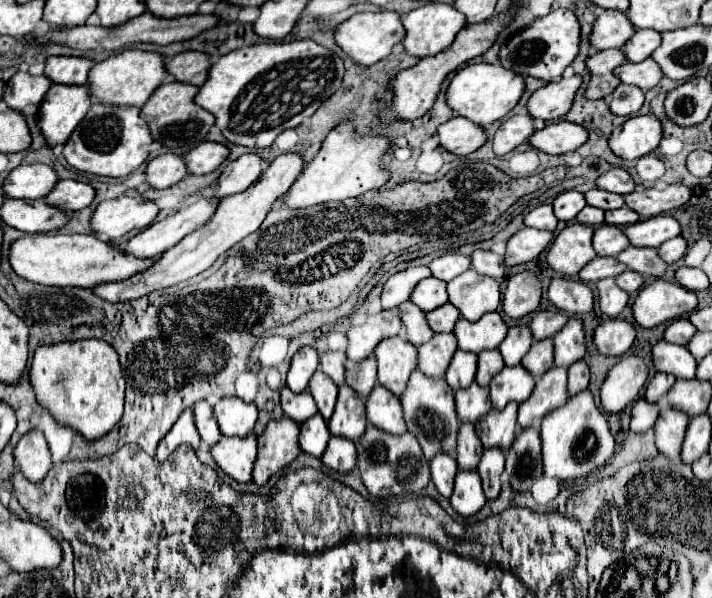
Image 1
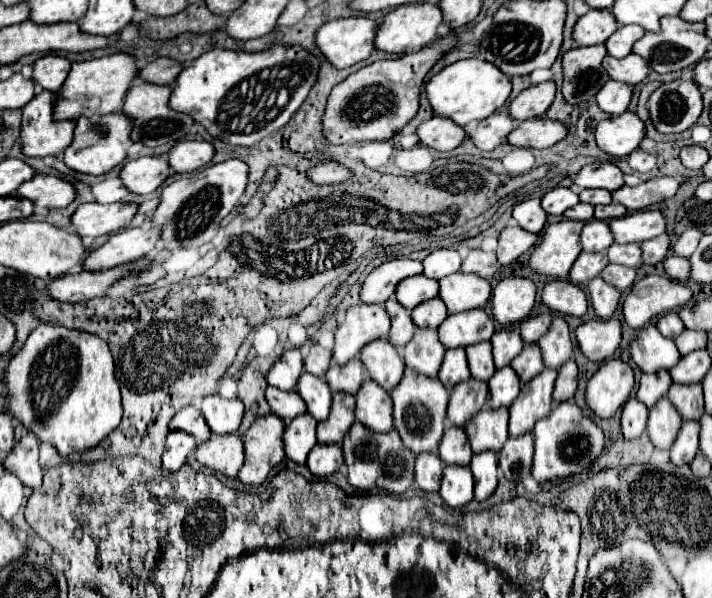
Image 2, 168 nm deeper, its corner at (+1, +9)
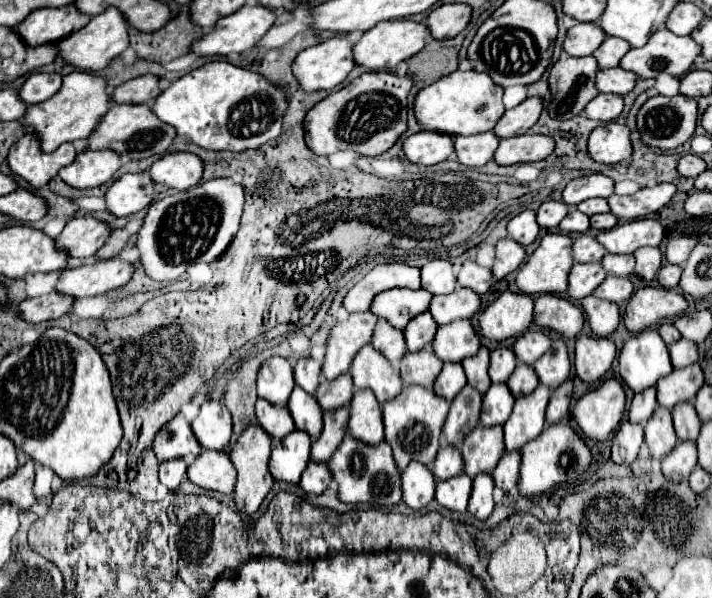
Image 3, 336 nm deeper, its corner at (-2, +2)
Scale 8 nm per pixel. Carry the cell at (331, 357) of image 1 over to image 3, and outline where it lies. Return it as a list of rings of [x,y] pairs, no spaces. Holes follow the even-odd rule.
[[[298,359],[294,363],[294,381],[296,385],[300,385],[306,393],[316,393],[316,385],[318,385],[318,377],[320,377],[320,363],[314,359]]]

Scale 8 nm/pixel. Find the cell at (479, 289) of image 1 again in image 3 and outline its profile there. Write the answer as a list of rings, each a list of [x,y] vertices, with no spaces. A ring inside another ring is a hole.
[[[456,287],[450,295],[436,295],[428,307],[438,325],[448,325],[458,319],[470,319],[480,307],[480,297],[470,289]]]

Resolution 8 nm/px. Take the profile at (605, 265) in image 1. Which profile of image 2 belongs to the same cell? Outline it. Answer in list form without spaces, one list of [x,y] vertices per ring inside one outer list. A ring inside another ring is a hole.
[[[581,252],[569,272],[569,280],[575,284],[587,284],[599,276],[607,264],[609,258],[605,252]]]

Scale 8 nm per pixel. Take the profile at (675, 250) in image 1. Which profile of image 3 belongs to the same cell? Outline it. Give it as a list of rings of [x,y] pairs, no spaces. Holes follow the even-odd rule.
[[[640,247],[636,249],[634,259],[636,259],[634,275],[640,277],[642,281],[652,281],[658,269],[662,267],[662,253],[658,247]]]

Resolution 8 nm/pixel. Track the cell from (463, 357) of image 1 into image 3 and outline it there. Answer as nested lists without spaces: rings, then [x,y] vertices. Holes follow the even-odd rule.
[[[444,363],[442,371],[438,373],[436,377],[436,383],[432,387],[432,391],[446,399],[446,401],[452,401],[456,397],[456,393],[466,385],[466,377],[464,377],[464,369],[460,369],[460,363],[456,365],[448,365]]]

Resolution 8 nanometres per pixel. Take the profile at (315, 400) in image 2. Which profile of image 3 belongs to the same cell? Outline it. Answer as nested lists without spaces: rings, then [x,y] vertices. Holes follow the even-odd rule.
[[[298,385],[294,387],[290,399],[288,399],[288,411],[292,415],[294,427],[298,431],[306,431],[312,441],[320,435],[322,429],[322,411],[316,405],[316,397],[310,393],[304,393]]]

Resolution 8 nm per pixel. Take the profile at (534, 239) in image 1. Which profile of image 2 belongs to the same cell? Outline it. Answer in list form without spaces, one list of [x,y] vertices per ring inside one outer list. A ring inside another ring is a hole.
[[[513,224],[507,226],[499,236],[499,248],[497,248],[497,260],[499,264],[507,266],[515,262],[519,256],[523,256],[533,244],[537,242],[537,234],[523,230],[521,226]]]

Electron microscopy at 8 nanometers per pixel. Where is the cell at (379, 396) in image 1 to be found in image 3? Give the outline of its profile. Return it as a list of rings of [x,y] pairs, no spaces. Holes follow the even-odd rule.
[[[358,389],[350,401],[348,433],[368,445],[384,441],[384,425],[380,417],[380,403],[368,389]]]

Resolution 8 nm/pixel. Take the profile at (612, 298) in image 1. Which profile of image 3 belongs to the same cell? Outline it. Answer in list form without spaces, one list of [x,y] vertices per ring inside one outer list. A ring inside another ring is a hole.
[[[588,295],[582,299],[582,309],[584,309],[590,329],[596,337],[608,337],[618,327],[620,309],[616,303],[600,301],[598,297]]]

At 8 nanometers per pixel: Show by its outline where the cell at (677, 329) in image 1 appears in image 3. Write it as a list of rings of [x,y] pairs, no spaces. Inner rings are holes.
[[[672,323],[660,325],[660,327],[658,327],[658,333],[660,333],[660,337],[664,339],[666,345],[672,345],[672,343],[676,343],[676,341],[680,339],[680,333],[676,333],[676,327],[674,327]]]

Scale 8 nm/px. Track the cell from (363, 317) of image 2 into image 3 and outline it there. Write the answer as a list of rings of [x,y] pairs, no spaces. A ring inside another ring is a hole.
[[[370,311],[350,313],[346,321],[338,321],[326,343],[326,357],[322,363],[322,373],[328,381],[336,379],[342,373],[348,373],[354,355],[370,343],[372,329],[378,317],[372,317]]]

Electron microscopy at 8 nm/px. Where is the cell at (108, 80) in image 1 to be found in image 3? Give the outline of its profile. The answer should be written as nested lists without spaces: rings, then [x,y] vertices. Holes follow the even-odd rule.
[[[74,71],[66,77],[62,77],[62,87],[58,89],[56,95],[52,95],[44,103],[36,103],[26,109],[22,125],[32,135],[40,137],[42,153],[52,153],[62,143],[86,139],[108,109],[110,109],[110,93],[106,91],[106,81],[92,73]]]

